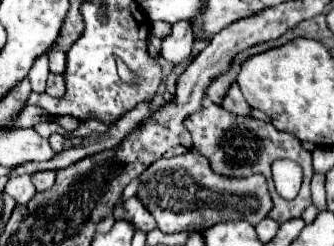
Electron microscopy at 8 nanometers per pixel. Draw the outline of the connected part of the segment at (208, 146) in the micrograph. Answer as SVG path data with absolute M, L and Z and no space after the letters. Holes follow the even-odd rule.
M204 97L202 107L196 113L186 117L184 125L194 137L194 149L210 159L210 167L216 173L232 175L232 177L250 177L254 173L262 173L266 177L268 187L270 187L270 197L274 201L274 209L268 215L270 219L284 223L288 219L300 217L302 211L312 203L312 199L310 199L310 179L314 175L312 155L302 149L298 137L284 133L284 131L278 131L278 129L274 129L272 123L264 123L264 121L258 121L254 117L238 117L238 115L214 105L208 97ZM274 159L292 159L304 169L302 189L300 189L298 197L292 201L282 199L274 191L274 183L272 183L272 175L270 175L270 165Z

